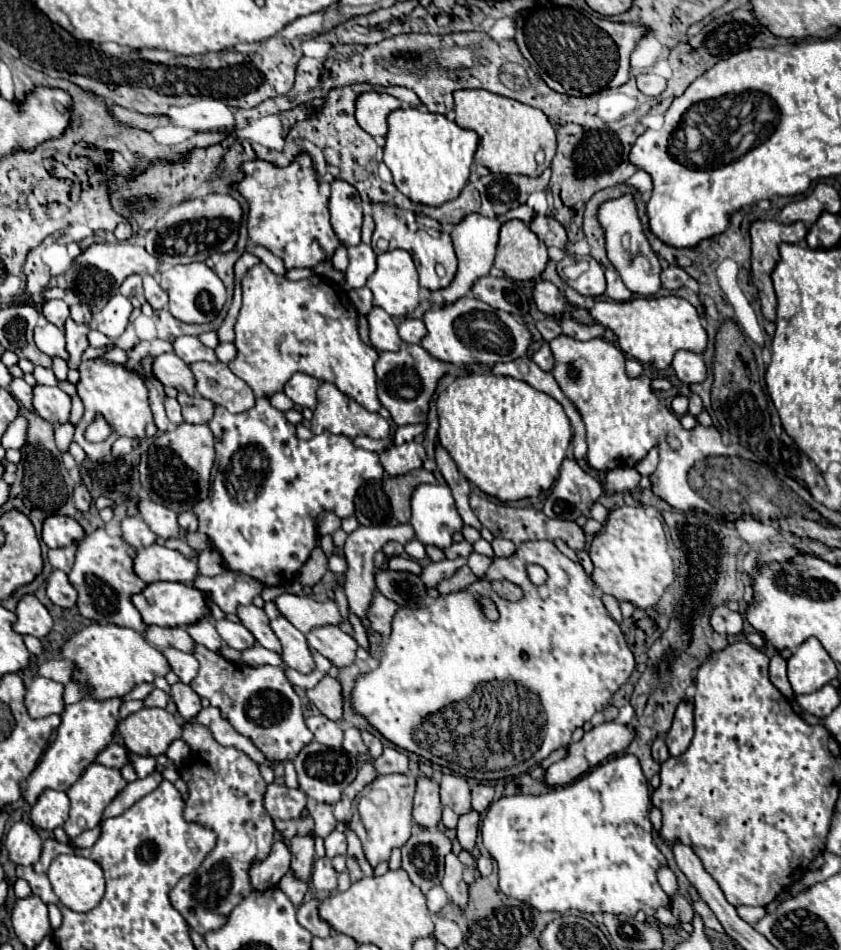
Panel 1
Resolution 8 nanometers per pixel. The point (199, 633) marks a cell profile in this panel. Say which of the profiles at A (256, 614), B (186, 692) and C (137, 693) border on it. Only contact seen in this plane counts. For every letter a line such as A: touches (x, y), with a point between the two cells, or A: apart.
A: apart
B: apart
C: apart

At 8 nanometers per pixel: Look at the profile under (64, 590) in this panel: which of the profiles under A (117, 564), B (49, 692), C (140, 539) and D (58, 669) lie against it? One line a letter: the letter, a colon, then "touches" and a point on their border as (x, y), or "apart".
A: touches (74, 588)
B: apart
C: apart
D: apart

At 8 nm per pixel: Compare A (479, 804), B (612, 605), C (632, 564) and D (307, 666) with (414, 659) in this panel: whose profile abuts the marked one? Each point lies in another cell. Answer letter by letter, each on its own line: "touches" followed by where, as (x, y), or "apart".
A: touches (483, 781)
B: touches (606, 610)
C: touches (594, 584)
D: apart

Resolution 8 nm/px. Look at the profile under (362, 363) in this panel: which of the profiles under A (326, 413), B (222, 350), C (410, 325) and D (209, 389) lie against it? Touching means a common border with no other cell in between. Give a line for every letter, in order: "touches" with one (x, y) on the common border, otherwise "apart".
A: touches (349, 397)
B: touches (236, 353)
C: apart
D: touches (241, 380)

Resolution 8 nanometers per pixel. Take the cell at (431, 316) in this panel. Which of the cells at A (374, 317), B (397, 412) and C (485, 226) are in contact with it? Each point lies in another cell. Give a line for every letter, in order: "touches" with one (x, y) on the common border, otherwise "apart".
A: apart
B: touches (437, 359)
C: touches (451, 301)

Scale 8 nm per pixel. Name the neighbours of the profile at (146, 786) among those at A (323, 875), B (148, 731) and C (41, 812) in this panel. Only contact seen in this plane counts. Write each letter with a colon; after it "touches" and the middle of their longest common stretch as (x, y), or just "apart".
A: apart
B: apart
C: apart

